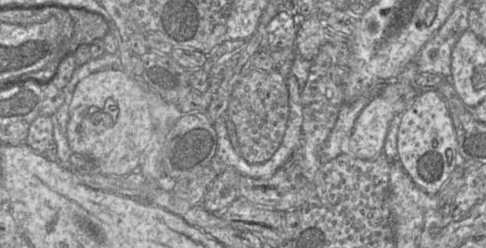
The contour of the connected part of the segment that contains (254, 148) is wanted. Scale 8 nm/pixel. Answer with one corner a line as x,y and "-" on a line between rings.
252,68
234,87
227,115
232,120
241,156
249,164
267,162
282,143
289,117
289,92
286,78
276,69
270,72

